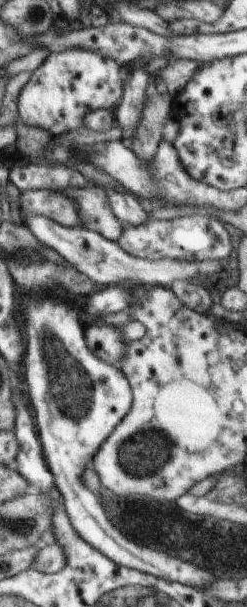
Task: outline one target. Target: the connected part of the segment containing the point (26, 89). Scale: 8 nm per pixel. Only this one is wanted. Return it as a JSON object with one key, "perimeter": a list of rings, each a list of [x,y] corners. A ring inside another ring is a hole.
{"perimeter":[[[72,49],[47,55],[35,69],[17,97],[20,121],[47,130],[53,135],[66,135],[72,129],[84,127],[84,117],[101,109],[113,110],[125,95],[121,65],[101,53]]]}

